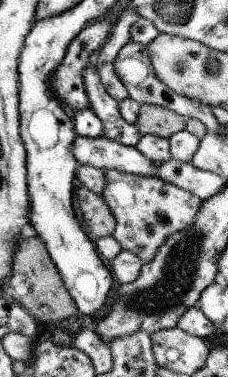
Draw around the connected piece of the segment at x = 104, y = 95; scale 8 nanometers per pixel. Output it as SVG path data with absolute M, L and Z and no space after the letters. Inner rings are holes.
M91 63L86 68L84 83L87 88L87 96L90 100L90 108L100 118L104 126L104 135L112 141L122 145L136 147L143 134L136 125L130 125L120 113L119 103L108 94L98 70Z

